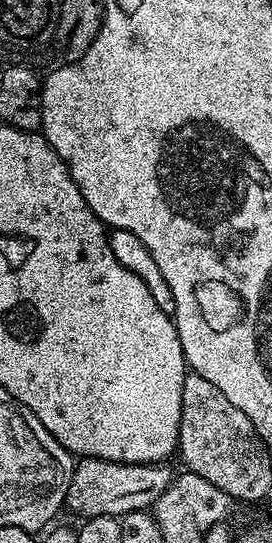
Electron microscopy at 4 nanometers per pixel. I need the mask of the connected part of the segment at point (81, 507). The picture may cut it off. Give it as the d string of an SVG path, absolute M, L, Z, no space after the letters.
M79 458L71 472L71 483L67 489L66 509L80 514L80 519L107 516L120 519L134 510L154 507L155 501L169 488L173 470L167 464L125 464L100 458Z

